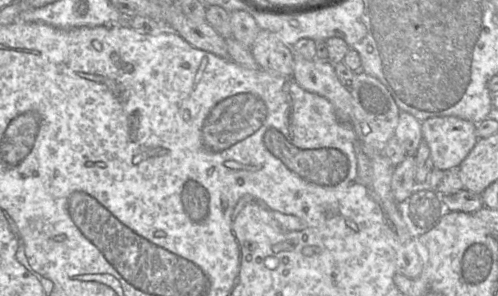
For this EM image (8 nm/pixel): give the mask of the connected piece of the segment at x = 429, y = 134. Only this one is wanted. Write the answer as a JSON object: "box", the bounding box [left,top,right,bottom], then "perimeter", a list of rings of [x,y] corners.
{"box":[421,116,478,170],"perimeter":[[[456,116],[428,118],[421,122],[421,130],[438,170],[459,166],[478,140],[476,124]]]}

